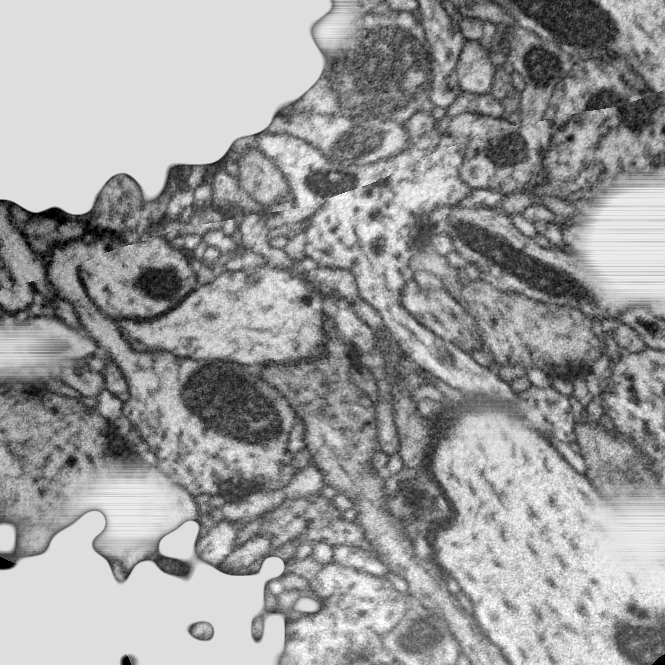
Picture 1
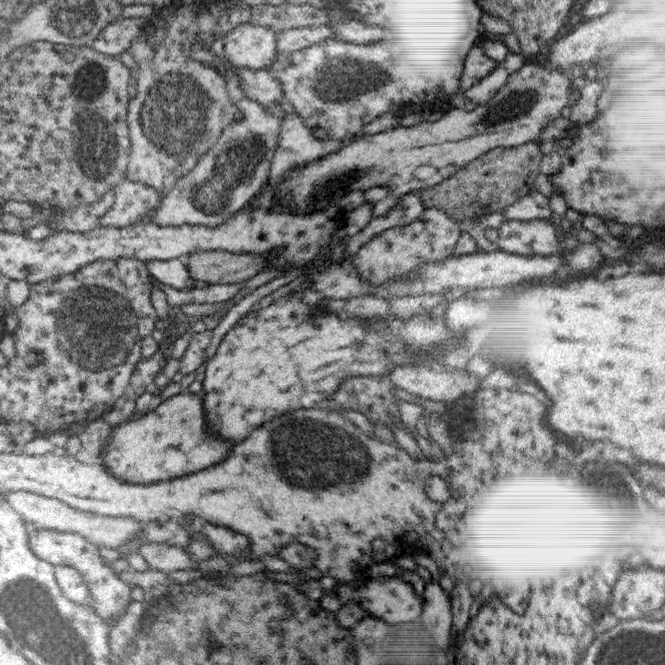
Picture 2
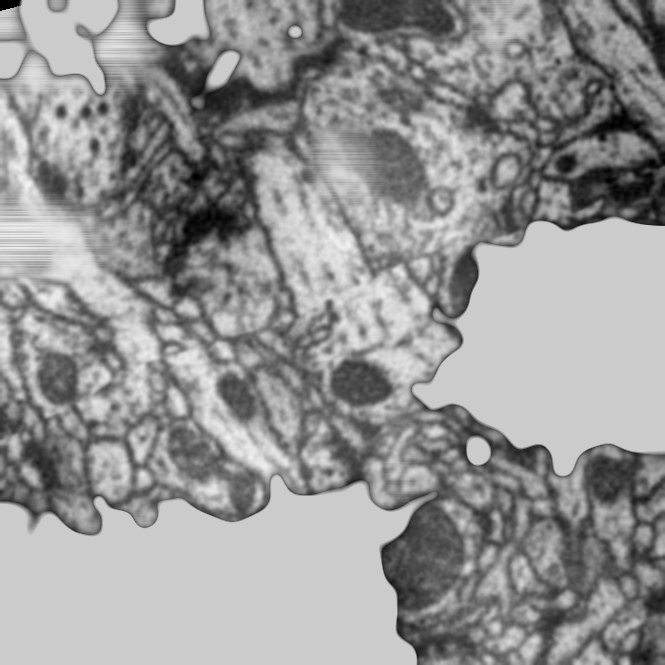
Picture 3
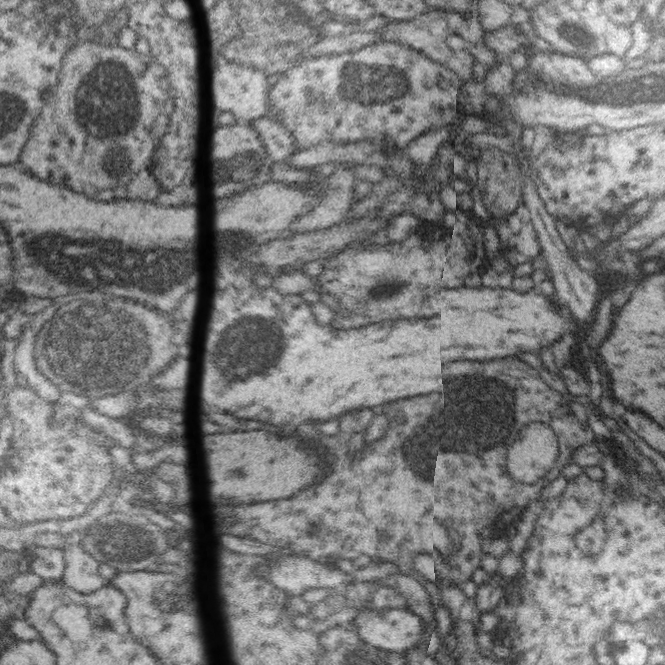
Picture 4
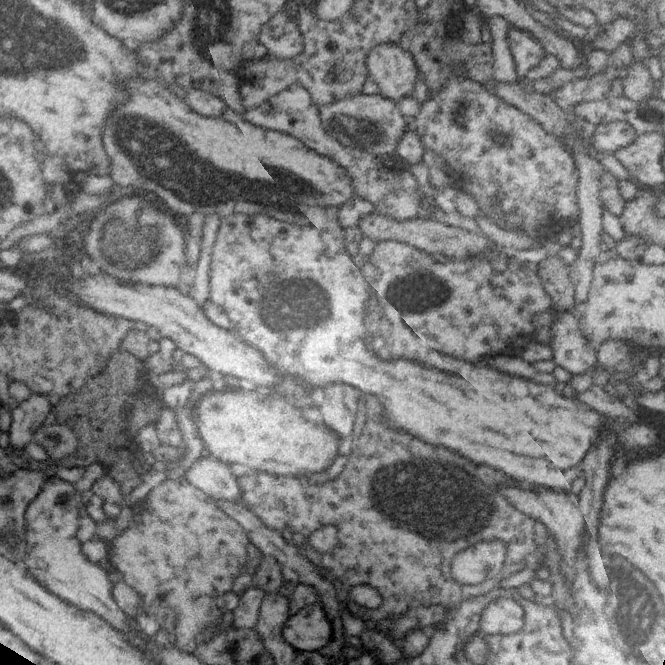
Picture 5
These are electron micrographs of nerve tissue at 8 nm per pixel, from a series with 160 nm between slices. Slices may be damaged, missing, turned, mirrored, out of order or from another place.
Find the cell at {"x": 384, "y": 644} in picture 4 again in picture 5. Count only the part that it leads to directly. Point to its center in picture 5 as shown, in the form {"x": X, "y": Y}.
{"x": 315, "y": 630}

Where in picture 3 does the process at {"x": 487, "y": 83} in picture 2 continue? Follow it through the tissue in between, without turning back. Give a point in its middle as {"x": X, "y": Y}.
{"x": 54, "y": 298}

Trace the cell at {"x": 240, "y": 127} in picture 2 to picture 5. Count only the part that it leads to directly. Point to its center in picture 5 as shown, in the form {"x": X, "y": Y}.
{"x": 372, "y": 124}

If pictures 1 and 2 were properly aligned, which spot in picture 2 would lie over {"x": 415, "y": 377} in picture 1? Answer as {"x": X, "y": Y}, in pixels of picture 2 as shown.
{"x": 399, "y": 319}

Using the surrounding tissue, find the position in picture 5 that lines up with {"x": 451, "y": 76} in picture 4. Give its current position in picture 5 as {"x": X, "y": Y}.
{"x": 554, "y": 148}

